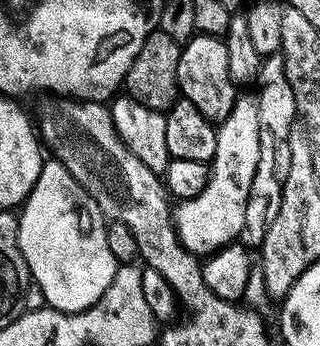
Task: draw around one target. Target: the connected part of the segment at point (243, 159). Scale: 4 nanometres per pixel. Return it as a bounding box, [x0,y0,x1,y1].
[173,96,259,255]

